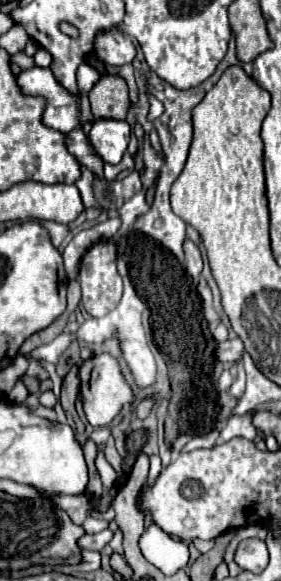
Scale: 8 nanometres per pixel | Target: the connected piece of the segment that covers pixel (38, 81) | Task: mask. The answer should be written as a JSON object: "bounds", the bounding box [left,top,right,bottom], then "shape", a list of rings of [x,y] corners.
{"bounds":[17,68,79,134],"shape":[[[29,68],[17,76],[17,84],[23,94],[43,96],[47,106],[43,112],[43,124],[69,134],[79,126],[79,98],[71,96],[51,74],[49,68]]]}

